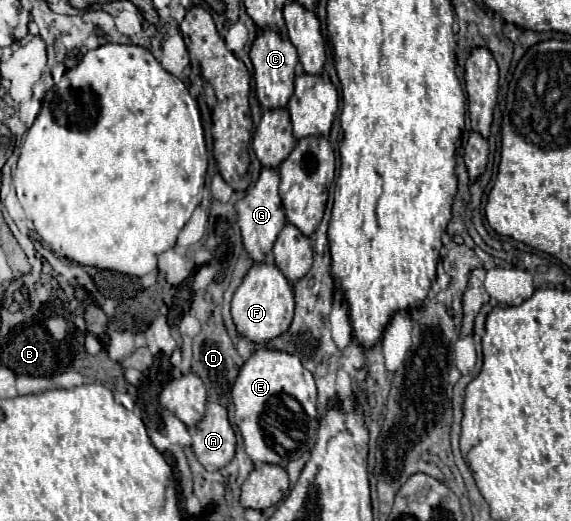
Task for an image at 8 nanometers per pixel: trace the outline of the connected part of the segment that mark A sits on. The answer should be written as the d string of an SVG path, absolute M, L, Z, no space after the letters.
M207 403L205 417L195 427L189 427L189 433L193 437L193 453L205 469L223 469L235 457L237 437L227 419L227 409L219 403Z

